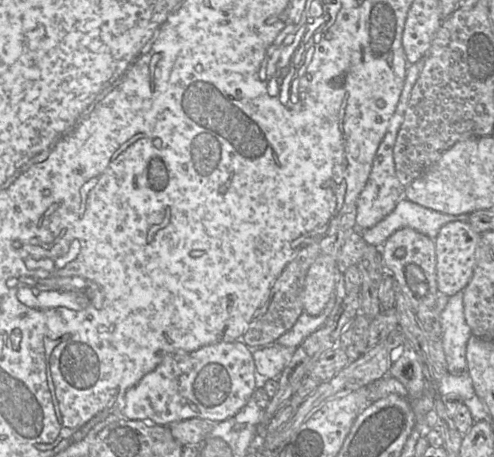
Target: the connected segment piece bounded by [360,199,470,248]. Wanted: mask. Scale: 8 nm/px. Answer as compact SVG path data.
M402 199L382 221L360 233L369 245L379 248L394 232L405 227L412 228L435 240L442 226L454 221L468 222L469 216L470 214L445 214Z

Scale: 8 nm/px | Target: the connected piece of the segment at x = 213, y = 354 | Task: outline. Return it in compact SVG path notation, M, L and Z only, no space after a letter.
M241 339L167 354L124 394L119 412L124 419L166 425L200 418L221 422L237 414L260 386L252 349Z

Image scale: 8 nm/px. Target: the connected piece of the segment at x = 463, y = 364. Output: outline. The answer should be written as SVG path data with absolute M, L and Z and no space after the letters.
M463 291L450 296L440 313L441 341L450 374L467 372L466 348L472 335L464 315Z

